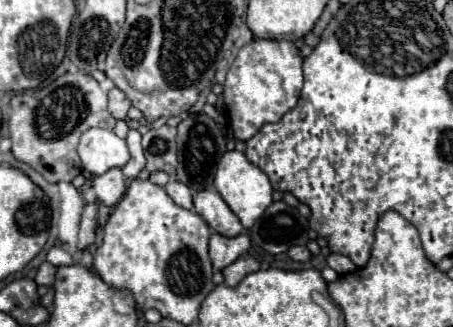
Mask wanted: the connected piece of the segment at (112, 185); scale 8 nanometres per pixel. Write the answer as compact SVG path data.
M113 168L101 176L95 176L91 182L97 202L105 206L115 206L121 196L125 194L125 176L121 174L119 168Z

